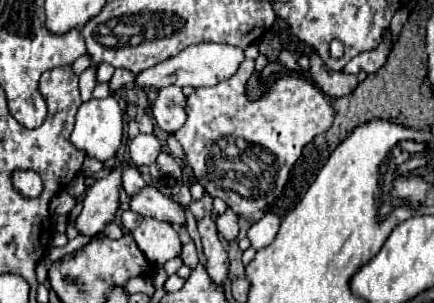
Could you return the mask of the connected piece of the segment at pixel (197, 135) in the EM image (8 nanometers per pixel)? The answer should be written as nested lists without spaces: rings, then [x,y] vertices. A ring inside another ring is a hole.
[[[245,59],[233,77],[213,87],[197,89],[195,95],[187,99],[187,123],[175,133],[177,141],[185,149],[187,163],[193,167],[195,177],[203,185],[203,189],[211,197],[223,199],[237,217],[249,223],[257,223],[281,197],[289,173],[303,153],[303,147],[315,135],[327,131],[335,119],[335,109],[331,107],[327,97],[309,79],[303,77],[279,77],[259,99],[251,101],[247,97],[247,81],[253,75],[253,71],[253,59]]]

